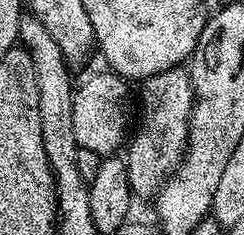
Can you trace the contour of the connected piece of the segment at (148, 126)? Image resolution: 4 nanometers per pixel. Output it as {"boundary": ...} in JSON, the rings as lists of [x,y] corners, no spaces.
{"boundary":[[[182,66],[149,76],[148,79],[141,81],[140,88],[142,88],[142,121],[138,124],[138,133],[134,132],[129,137],[124,159],[131,193],[137,199],[139,196],[140,199],[146,200],[157,193],[170,173],[181,163],[186,135],[190,133],[194,88],[190,84],[189,71]]]}

